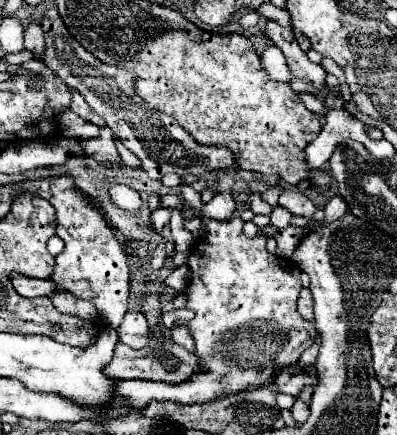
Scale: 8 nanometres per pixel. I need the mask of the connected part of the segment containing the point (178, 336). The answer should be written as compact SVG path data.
M185 326L172 327L171 331L174 342L185 347L191 353L195 352L194 339Z

